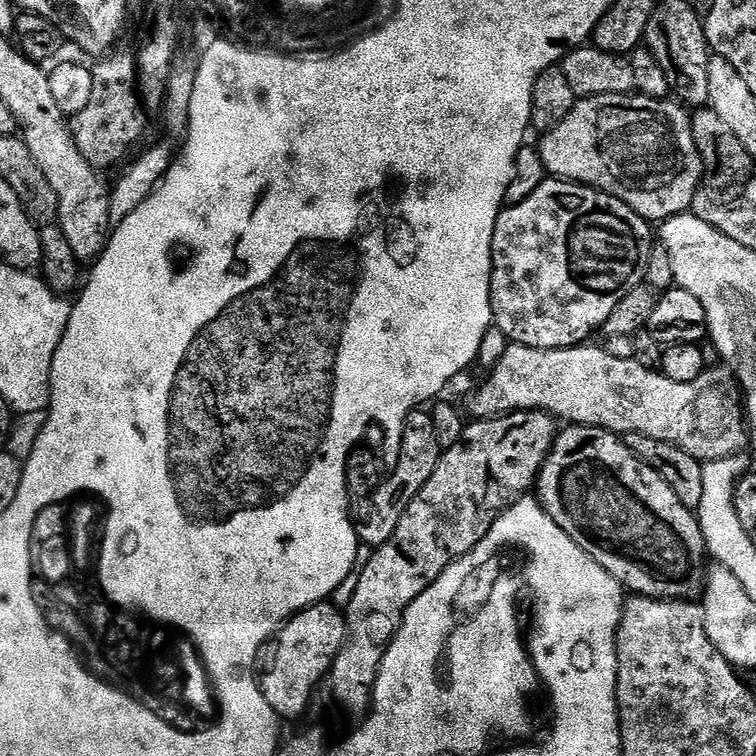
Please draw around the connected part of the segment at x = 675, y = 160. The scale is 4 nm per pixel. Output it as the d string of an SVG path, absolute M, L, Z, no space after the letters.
M590 96L577 99L576 105L570 110L570 114L566 114L566 118L562 118L562 122L558 122L553 128L547 129L543 133L543 136L544 141L539 141L538 147L540 149L540 157L544 163L544 171L549 177L558 180L567 180L574 184L584 184L588 188L597 188L599 192L605 192L622 202L626 202L626 206L630 206L630 210L634 210L644 220L649 222L663 222L675 216L685 215L695 205L698 199L696 187L701 187L702 184L704 174L703 162L699 158L692 158L692 160L685 162L683 168L680 165L680 156L676 153L676 144L672 141L672 136L668 133L667 126L660 120L652 120L651 114L644 108L623 108L615 96Z

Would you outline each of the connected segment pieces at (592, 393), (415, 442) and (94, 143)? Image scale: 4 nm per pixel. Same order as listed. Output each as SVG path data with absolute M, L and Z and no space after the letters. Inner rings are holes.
M509 343L501 360L491 367L484 385L472 400L473 417L495 418L510 412L546 412L557 421L568 420L564 422L572 426L585 424L617 434L642 434L658 442L670 442L702 462L721 460L745 451L744 443L748 440L750 429L740 386L731 371L705 370L694 382L670 382L663 372L642 366L635 358L614 358L607 347L588 347L592 346L542 350Z
M417 410L408 415L402 438L402 450L398 458L398 466L393 468L385 484L381 484L374 494L374 506L360 519L356 526L356 535L361 545L375 550L380 548L394 534L398 522L408 513L410 502L430 482L434 470L438 466L442 449L438 442L438 434L434 434L434 422L427 411Z
M113 50L95 61L92 68L94 90L90 97L90 106L86 106L86 110L70 120L78 154L82 154L82 158L86 158L90 166L101 170L114 167L119 160L129 159L128 151L143 138L150 119L138 91L137 57L133 53L131 56L128 52L120 51Z

